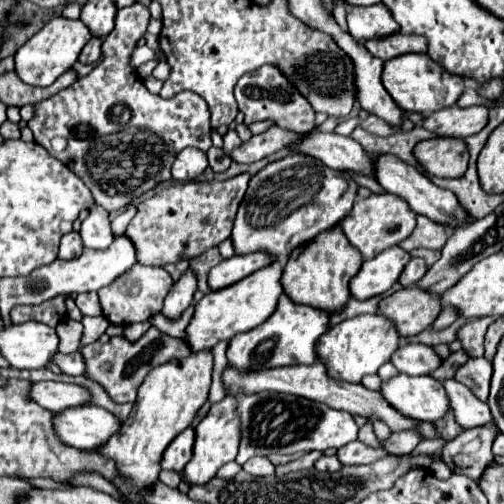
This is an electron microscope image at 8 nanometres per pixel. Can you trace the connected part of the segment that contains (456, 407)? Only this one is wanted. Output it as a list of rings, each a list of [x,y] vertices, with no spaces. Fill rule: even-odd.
[[[449,378],[443,382],[443,386],[449,392],[447,396],[451,400],[451,410],[455,412],[455,420],[463,428],[475,428],[475,426],[493,422],[489,406],[485,402],[477,400],[477,396],[473,392],[469,392],[469,388],[465,388],[465,384],[461,384],[455,378]]]

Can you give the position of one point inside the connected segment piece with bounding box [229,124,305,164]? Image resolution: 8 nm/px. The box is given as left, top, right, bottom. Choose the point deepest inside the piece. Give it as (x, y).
(274, 139)

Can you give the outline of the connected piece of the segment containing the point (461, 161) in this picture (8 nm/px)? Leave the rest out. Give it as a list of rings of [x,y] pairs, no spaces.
[[[431,138],[413,148],[419,168],[429,176],[461,178],[465,174],[469,156],[463,140],[457,138]]]

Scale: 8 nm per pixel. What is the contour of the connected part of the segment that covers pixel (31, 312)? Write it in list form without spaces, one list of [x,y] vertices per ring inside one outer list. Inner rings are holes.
[[[55,296],[53,300],[45,300],[45,304],[17,306],[11,310],[13,324],[27,322],[27,320],[39,320],[39,322],[45,322],[47,326],[55,328],[59,324],[59,320],[63,320],[65,316],[67,316],[67,308],[65,308],[63,296]]]

